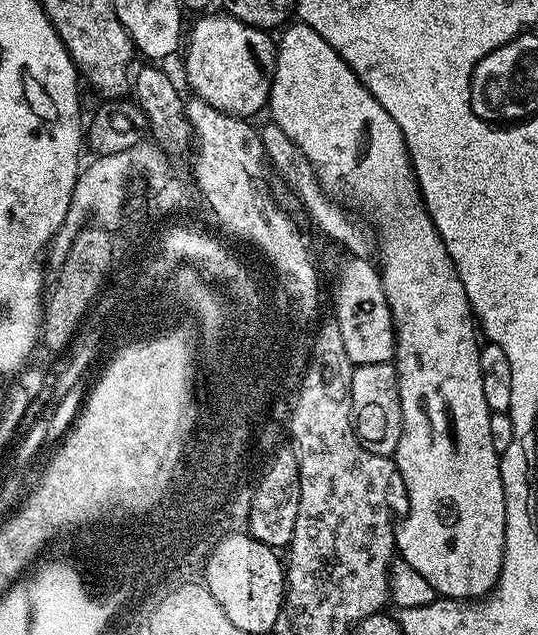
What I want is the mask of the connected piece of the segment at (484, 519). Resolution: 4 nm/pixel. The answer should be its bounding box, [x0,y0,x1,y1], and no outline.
[269,21,505,600]

